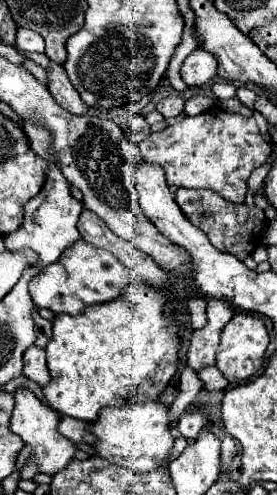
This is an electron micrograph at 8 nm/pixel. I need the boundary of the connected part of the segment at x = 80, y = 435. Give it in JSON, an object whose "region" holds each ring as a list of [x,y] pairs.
{"region":[[[61,417],[57,431],[63,433],[63,437],[67,437],[73,443],[95,443],[93,433],[87,429],[87,421],[77,421],[73,417]]]}

